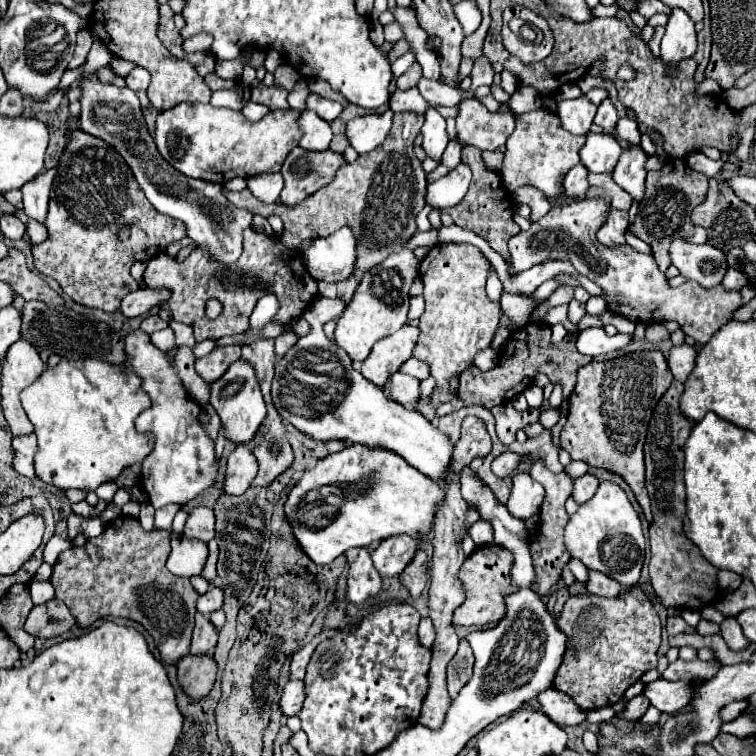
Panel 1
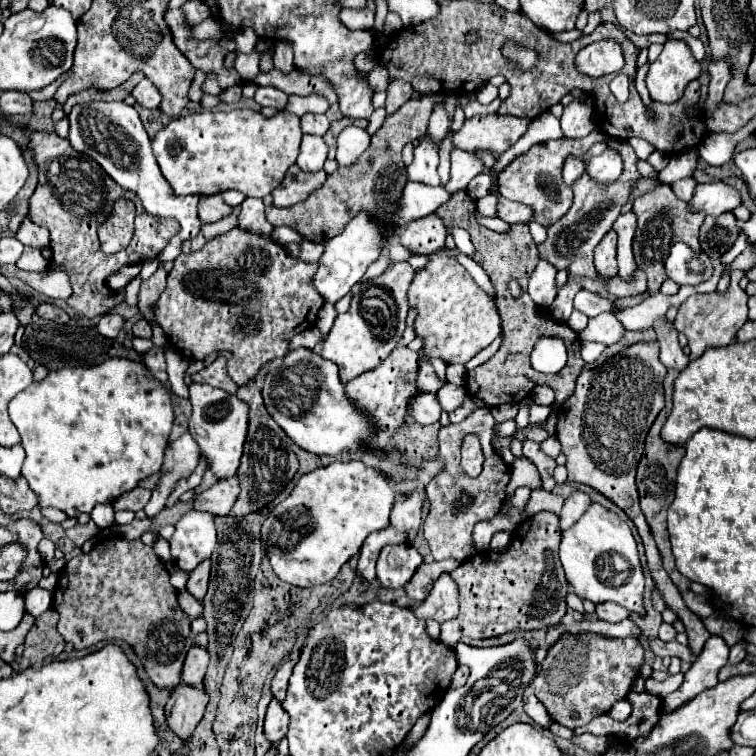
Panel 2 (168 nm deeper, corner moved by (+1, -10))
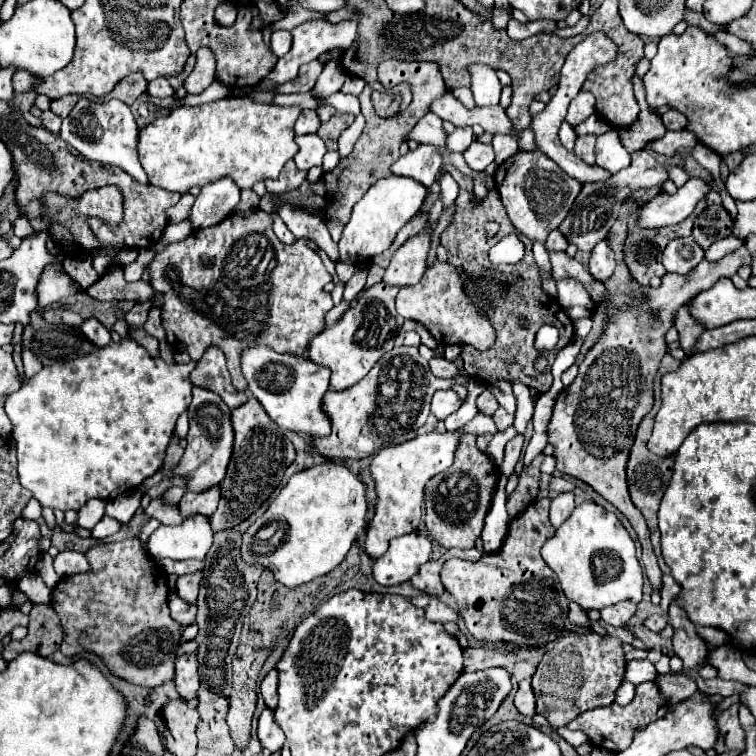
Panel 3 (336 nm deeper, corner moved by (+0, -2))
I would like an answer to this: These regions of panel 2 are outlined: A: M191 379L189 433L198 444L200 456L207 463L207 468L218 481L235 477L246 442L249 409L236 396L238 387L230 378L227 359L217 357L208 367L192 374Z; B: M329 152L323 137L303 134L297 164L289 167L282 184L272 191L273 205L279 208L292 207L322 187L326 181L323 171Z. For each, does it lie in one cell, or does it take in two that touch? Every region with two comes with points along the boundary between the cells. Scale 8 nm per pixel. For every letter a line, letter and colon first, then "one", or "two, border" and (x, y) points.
A: two, border (192, 382), (206, 383), (226, 390), (235, 396)
B: two, border (297, 164), (300, 169), (307, 172), (322, 170)

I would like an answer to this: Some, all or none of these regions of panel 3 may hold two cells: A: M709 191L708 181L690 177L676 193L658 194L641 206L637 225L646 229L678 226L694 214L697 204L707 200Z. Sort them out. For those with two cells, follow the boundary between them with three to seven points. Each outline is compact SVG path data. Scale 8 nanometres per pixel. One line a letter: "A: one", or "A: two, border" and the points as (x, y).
A: one

